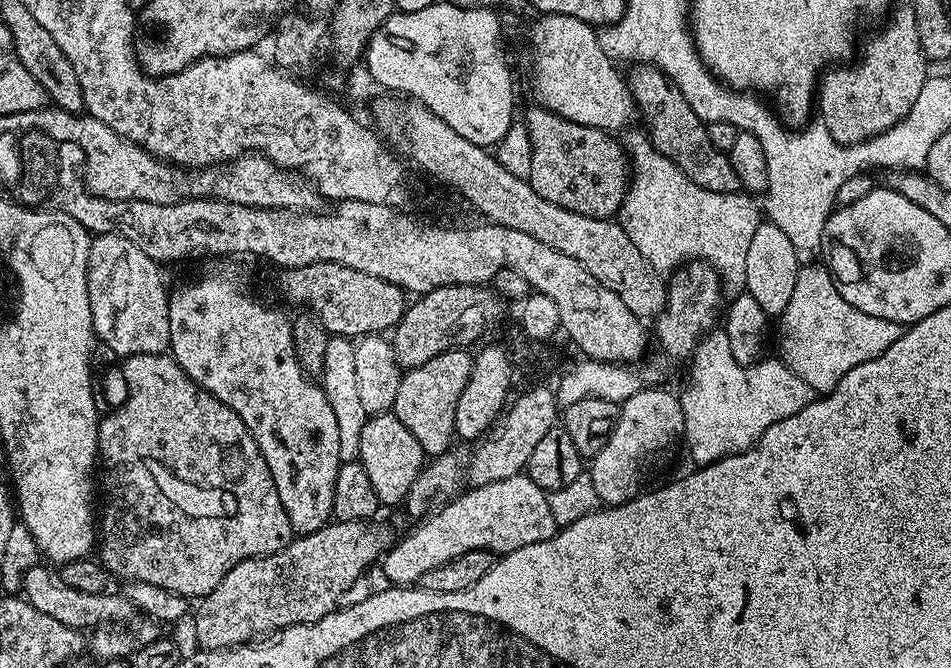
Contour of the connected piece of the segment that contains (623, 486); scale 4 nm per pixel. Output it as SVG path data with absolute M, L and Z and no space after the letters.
M649 386L634 394L634 398L624 401L606 446L602 446L602 450L598 450L598 454L590 460L590 475L601 505L625 504L640 495L656 463L683 435L684 415L675 391L667 392L664 386Z

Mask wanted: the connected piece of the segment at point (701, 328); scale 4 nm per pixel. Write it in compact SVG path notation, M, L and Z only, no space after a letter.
M689 261L673 273L667 281L667 286L668 301L664 311L654 320L654 340L655 343L656 340L660 343L660 352L666 359L687 361L696 351L696 345L705 332L713 331L721 319L722 305L726 300L722 291L722 280L716 269L707 261Z

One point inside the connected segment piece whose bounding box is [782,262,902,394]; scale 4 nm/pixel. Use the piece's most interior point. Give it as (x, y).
(824, 337)

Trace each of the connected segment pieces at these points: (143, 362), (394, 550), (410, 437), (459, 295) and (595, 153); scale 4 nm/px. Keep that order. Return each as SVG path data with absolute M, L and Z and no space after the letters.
M138 354L127 357L122 365L128 383L128 397L124 404L109 411L105 420L103 417L99 421L98 460L102 468L104 464L104 492L108 495L108 501L104 504L104 516L102 512L98 520L98 559L107 572L121 581L151 582L153 586L162 586L162 590L170 590L189 598L209 596L214 586L218 586L218 582L222 582L222 578L226 578L226 574L234 566L238 566L238 562L269 556L292 543L294 533L286 514L286 506L282 506L282 498L278 498L278 486L274 486L270 466L266 466L266 458L242 418L238 418L238 414L230 406L224 405L214 394L208 393L190 379L171 355Z
M526 474L502 478L502 482L490 482L486 486L469 487L417 524L420 525L401 540L399 537L382 557L384 576L389 585L416 586L422 574L446 566L446 562L470 550L497 554L513 552L534 542L546 542L558 530L554 513L550 511L548 493Z
M383 412L377 416L369 416L362 426L362 442L358 462L366 470L370 483L374 485L374 494L378 494L381 505L403 505L408 499L408 491L424 469L426 457L422 446L418 446L418 438L406 430L402 422L392 412Z
M455 284L423 293L407 305L404 317L391 333L392 349L401 369L417 368L452 348L467 349L500 315L505 305L491 287L483 284Z
M532 106L532 109L522 116L522 122L528 128L528 137L532 147L528 184L534 186L534 190L542 194L546 202L554 202L554 206L562 206L566 210L574 210L574 214L582 214L599 220L613 219L620 211L624 195L628 193L630 179L630 161L628 153L624 151L623 143L617 137L615 140L612 137L615 135L611 131L570 122L539 106Z

